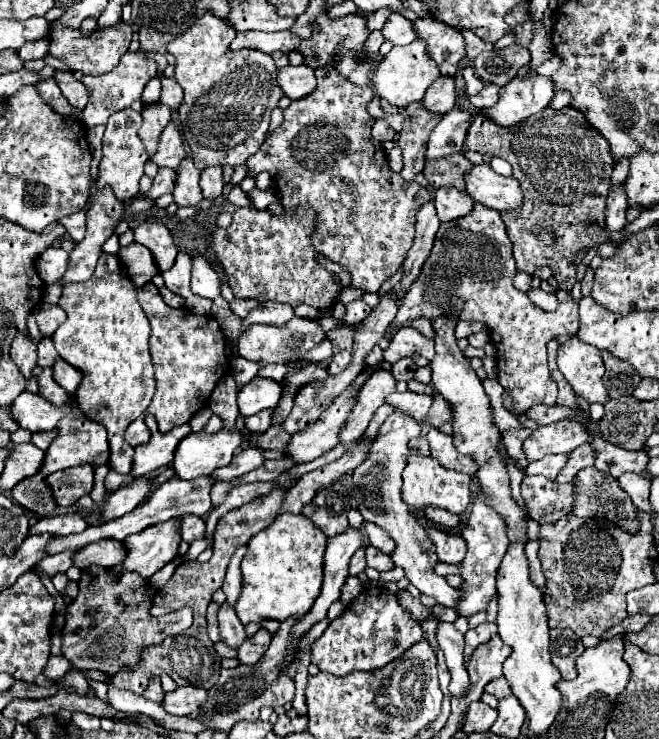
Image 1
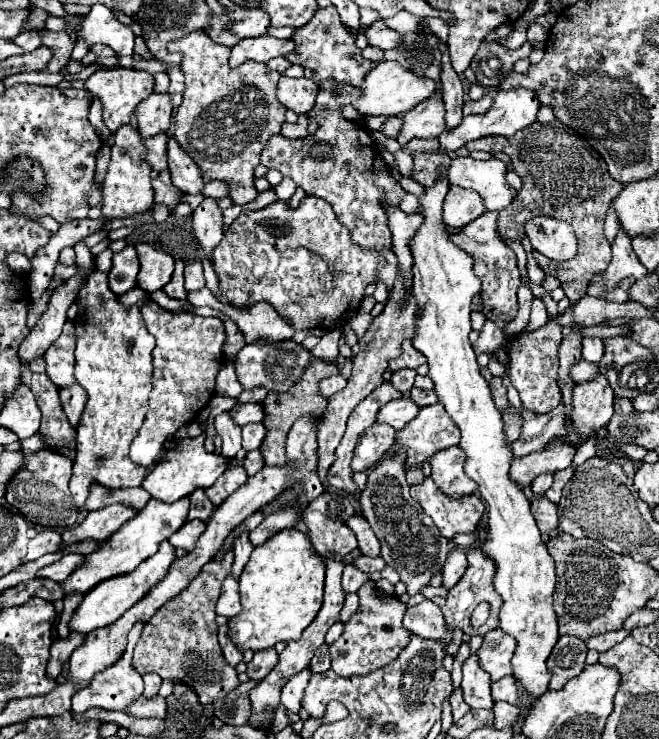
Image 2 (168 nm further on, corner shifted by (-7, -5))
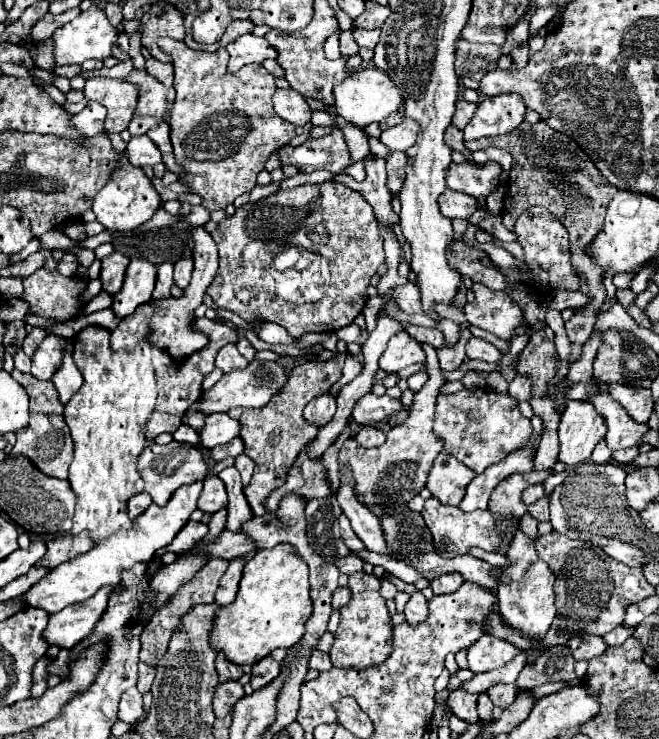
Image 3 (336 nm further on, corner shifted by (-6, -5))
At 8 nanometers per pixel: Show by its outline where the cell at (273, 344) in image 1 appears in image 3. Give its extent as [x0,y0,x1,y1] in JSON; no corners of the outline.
[201,361,287,413]

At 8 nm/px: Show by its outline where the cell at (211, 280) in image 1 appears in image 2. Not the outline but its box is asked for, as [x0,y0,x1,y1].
[184,261,206,291]

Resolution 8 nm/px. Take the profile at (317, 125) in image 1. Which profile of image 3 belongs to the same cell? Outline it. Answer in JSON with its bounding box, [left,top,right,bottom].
[279,125,351,175]

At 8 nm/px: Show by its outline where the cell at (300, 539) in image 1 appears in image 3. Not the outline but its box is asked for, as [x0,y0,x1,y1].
[211,543,313,665]

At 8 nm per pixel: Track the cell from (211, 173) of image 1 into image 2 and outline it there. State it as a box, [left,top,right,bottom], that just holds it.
[192,197,222,259]

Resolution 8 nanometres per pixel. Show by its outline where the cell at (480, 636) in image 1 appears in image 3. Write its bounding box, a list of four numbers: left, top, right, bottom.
[447,687,479,723]

